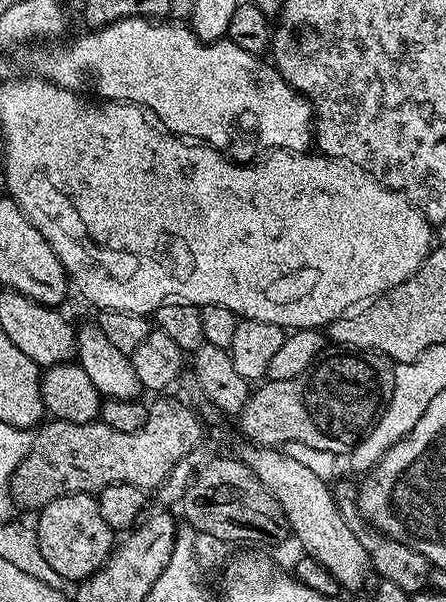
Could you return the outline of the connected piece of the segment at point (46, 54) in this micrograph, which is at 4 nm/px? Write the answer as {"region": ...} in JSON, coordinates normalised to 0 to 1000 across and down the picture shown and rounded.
{"region":[[[269,32],[197,55],[202,58],[182,58],[139,78],[103,76],[110,80],[74,98],[74,111],[83,116],[76,120],[90,130],[155,151],[211,151],[200,154],[226,168],[303,171],[368,216],[489,248],[513,244],[511,256],[531,267],[565,266],[567,249],[583,254],[623,248],[668,254],[695,249],[706,231],[702,181],[693,176],[693,166],[659,151],[610,103],[587,101],[578,93],[554,88],[554,81],[536,81],[536,75],[511,68],[455,71],[422,43],[397,35]]]}

